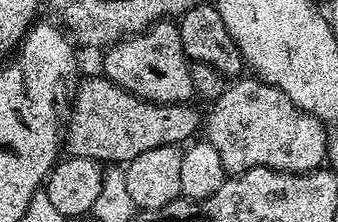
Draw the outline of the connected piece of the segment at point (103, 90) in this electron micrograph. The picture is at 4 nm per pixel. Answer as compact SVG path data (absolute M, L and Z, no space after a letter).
M97 74L82 81L76 88L72 113L66 116L67 151L74 156L101 162L109 160L109 165L124 166L129 160L138 158L138 154L146 154L146 150L183 145L202 128L202 112L194 105L192 102L153 104Z

